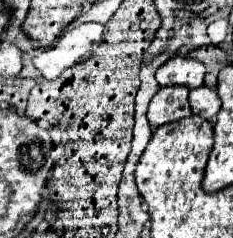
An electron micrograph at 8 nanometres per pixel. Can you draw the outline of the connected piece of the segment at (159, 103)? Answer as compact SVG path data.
M181 85L161 87L149 103L147 119L149 119L151 127L161 127L165 123L189 117L191 107L189 107L187 95L189 95L189 89L181 87Z

